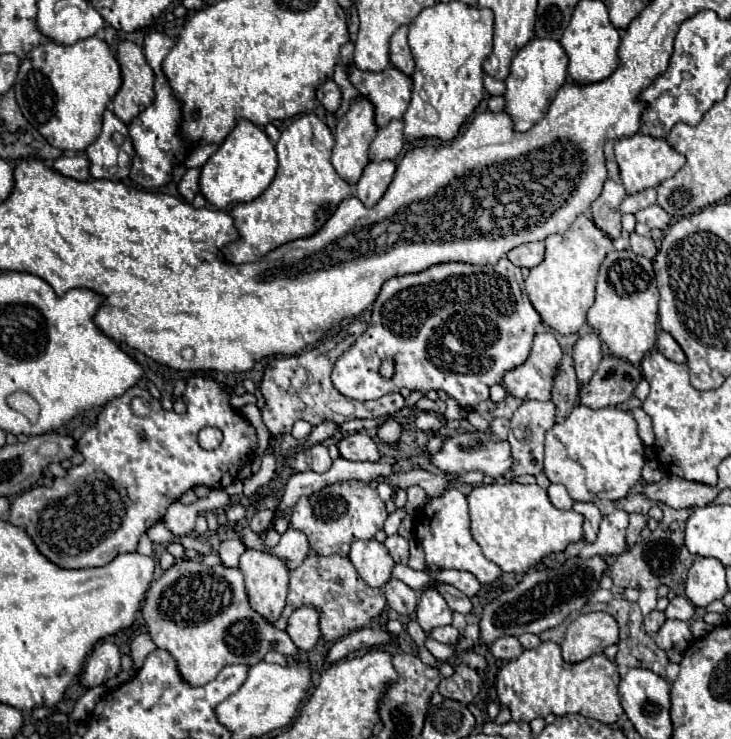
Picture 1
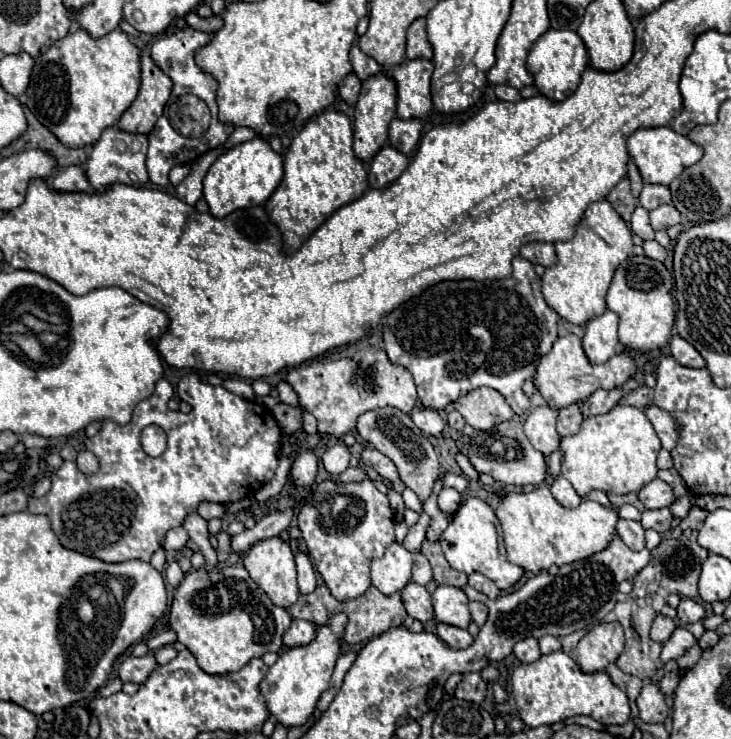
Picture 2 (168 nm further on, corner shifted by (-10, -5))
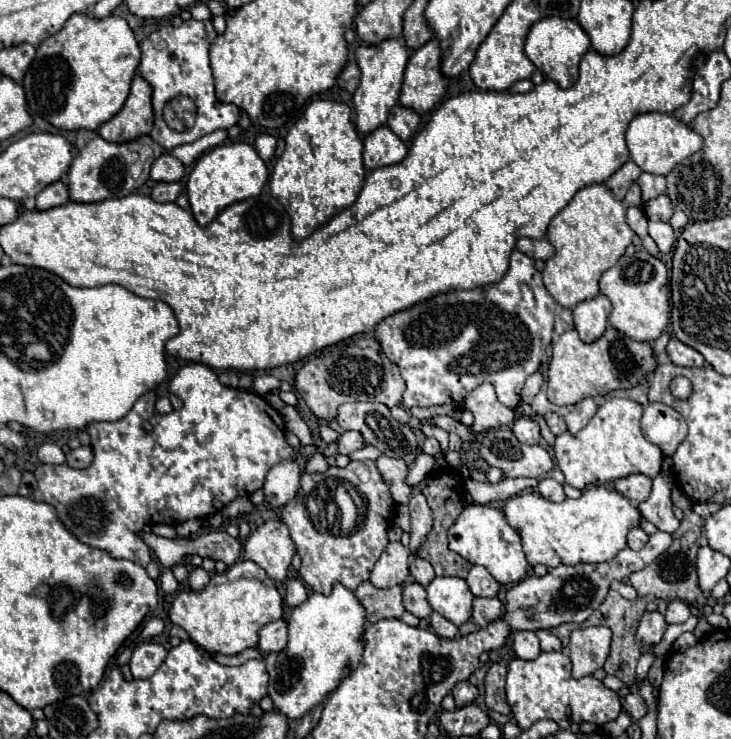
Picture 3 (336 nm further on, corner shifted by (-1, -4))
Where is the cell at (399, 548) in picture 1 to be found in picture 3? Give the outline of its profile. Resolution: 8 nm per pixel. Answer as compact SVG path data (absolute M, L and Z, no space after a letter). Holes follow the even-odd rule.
M417 555L411 557L411 561L409 561L409 571L411 571L413 581L417 581L417 583L423 585L423 587L427 587L427 585L431 583L431 579L435 577L431 563L425 561L425 559L421 559L421 557L417 557Z

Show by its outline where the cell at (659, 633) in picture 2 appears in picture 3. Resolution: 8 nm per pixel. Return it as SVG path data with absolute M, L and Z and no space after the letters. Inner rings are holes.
M659 611L653 613L645 613L639 621L639 629L637 629L637 639L645 645L655 645L661 641L663 633L667 629L667 621Z

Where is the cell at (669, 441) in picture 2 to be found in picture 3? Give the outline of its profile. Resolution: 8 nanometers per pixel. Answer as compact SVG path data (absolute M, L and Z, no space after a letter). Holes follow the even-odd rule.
M649 403L643 409L641 431L643 437L655 443L665 455L673 455L687 435L687 423L673 407L665 403Z

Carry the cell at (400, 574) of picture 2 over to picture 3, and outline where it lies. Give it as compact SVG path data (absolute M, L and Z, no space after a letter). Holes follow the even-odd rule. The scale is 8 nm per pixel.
M389 543L387 549L381 553L375 569L371 571L371 583L379 589L403 585L409 581L409 551L401 543Z

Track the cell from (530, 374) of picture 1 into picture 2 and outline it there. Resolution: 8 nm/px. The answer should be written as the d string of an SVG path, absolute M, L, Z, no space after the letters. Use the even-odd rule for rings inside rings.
M566 334L566 336L560 336L556 340L552 352L548 352L540 360L534 384L550 408L566 408L570 404L578 404L578 402L586 400L598 388L604 388L604 390L620 388L628 380L632 380L634 374L636 374L636 360L630 354L620 352L620 354L614 354L604 364L590 364L582 350L580 338L576 334Z

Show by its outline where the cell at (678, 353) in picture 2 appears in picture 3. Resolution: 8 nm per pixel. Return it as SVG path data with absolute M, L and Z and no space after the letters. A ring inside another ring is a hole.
M671 337L669 345L667 345L667 355L675 365L681 365L681 367L703 367L703 363L705 363L701 353L697 353L695 349L691 349L689 345L681 343L675 337Z

